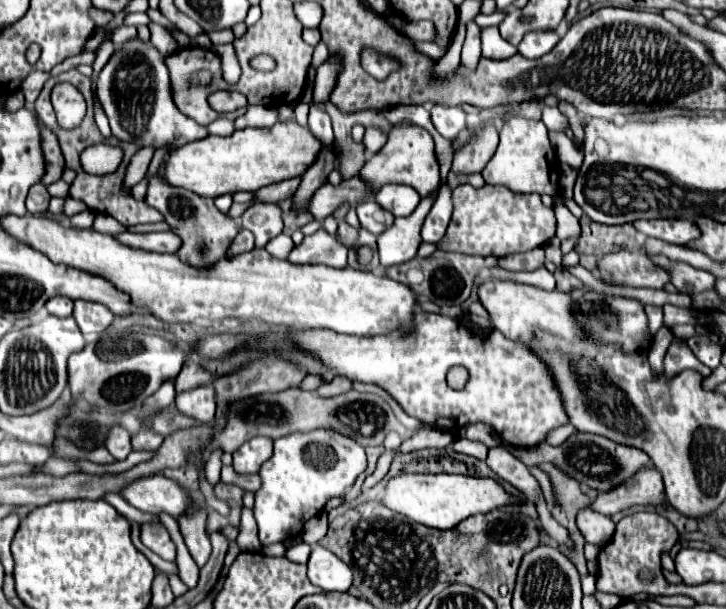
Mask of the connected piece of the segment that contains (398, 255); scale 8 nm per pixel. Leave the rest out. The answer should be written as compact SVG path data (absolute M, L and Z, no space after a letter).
M440 186L430 196L422 198L418 208L410 216L396 218L392 228L384 230L378 236L378 250L380 250L380 264L382 266L402 264L402 262L408 262L408 260L412 260L416 256L418 246L422 242L422 238L420 238L422 222L424 222L426 214L430 212L432 204L436 202L438 192L440 192Z

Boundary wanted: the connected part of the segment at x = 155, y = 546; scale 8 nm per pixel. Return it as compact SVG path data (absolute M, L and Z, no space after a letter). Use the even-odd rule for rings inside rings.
M146 522L142 524L142 544L150 548L154 554L168 562L176 562L176 544L172 542L168 530L160 522Z

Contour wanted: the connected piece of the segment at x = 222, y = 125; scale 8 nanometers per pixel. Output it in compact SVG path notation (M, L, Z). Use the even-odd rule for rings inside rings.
M218 118L218 120L214 120L212 124L208 124L208 132L210 132L210 134L226 136L226 134L232 134L234 130L236 130L236 128L234 128L234 122L224 120L224 118Z

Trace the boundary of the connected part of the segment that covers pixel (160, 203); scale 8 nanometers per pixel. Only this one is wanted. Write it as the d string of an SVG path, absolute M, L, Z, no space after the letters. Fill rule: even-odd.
M156 174L148 184L146 204L156 208L164 216L164 222L170 226L170 230L182 240L182 246L176 252L182 262L194 268L210 268L212 264L220 262L220 258L228 258L228 248L238 234L238 224L228 214L218 212L212 198L202 198L188 190L172 188L162 182L160 174Z

